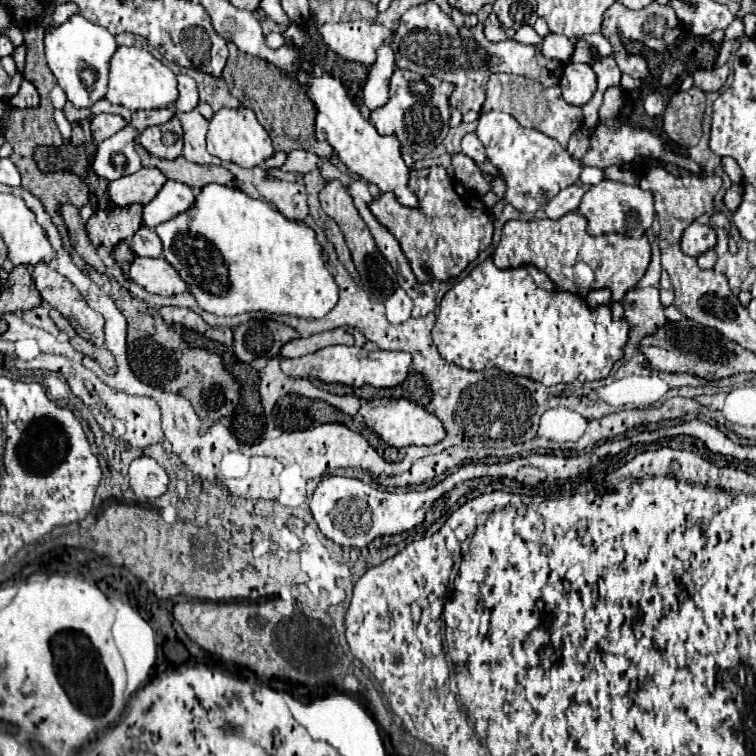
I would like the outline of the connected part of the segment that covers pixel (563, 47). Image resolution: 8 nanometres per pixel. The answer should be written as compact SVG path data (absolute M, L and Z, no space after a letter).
M548 34L538 48L546 58L556 60L560 64L568 64L574 52L574 42L562 34Z

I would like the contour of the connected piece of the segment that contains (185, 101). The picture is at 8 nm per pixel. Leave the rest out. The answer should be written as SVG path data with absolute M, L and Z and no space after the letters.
M178 74L176 82L178 82L178 98L176 98L174 106L180 112L190 112L190 108L196 108L196 104L198 104L198 88L196 88L194 80L186 74Z

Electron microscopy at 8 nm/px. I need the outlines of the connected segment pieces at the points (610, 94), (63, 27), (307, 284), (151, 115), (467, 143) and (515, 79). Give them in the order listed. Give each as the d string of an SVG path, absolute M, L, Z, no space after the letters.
M608 88L604 94L604 102L598 110L598 124L608 122L610 118L616 118L622 110L622 92L620 88Z
M80 14L70 16L60 26L52 26L44 34L46 62L52 74L56 76L58 86L66 92L68 100L76 108L88 108L96 100L104 98L106 80L108 80L108 62L110 62L110 56L114 54L114 48L118 48L114 36L106 28L92 24Z
M206 184L200 188L192 208L156 226L162 240L162 258L186 282L188 292L196 298L202 310L218 316L234 316L242 312L272 312L292 314L306 320L326 316L338 302L338 286L328 272L328 258L316 240L314 230L304 222L288 220L278 210L260 198L252 198L238 188L222 184Z
M166 106L166 108L156 108L156 110L140 110L134 112L132 116L132 126L142 132L148 126L160 126L164 122L168 122L170 118L174 118L174 106Z
M470 132L470 134L466 134L466 136L462 138L462 152L464 152L466 156L470 156L476 164L482 164L482 162L486 160L486 150L484 150L482 142L478 140L476 132Z
M496 72L488 78L488 86L486 86L486 100L482 104L482 112L488 110L498 110L498 112L506 112L510 116L514 116L522 126L526 128L534 128L554 140L558 140L564 148L570 140L570 136L582 126L582 108L580 106L572 106L562 98L562 92L558 86L550 86L544 88L540 82L528 80L524 76L514 76L514 74L504 74L504 72Z

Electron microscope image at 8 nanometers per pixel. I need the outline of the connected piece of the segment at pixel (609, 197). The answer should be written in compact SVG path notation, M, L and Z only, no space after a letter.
M602 180L600 184L592 186L578 206L578 214L582 214L588 220L588 234L590 236L602 236L602 234L624 234L630 238L640 238L654 222L654 198L650 192L642 190L640 186L630 186L622 182Z

